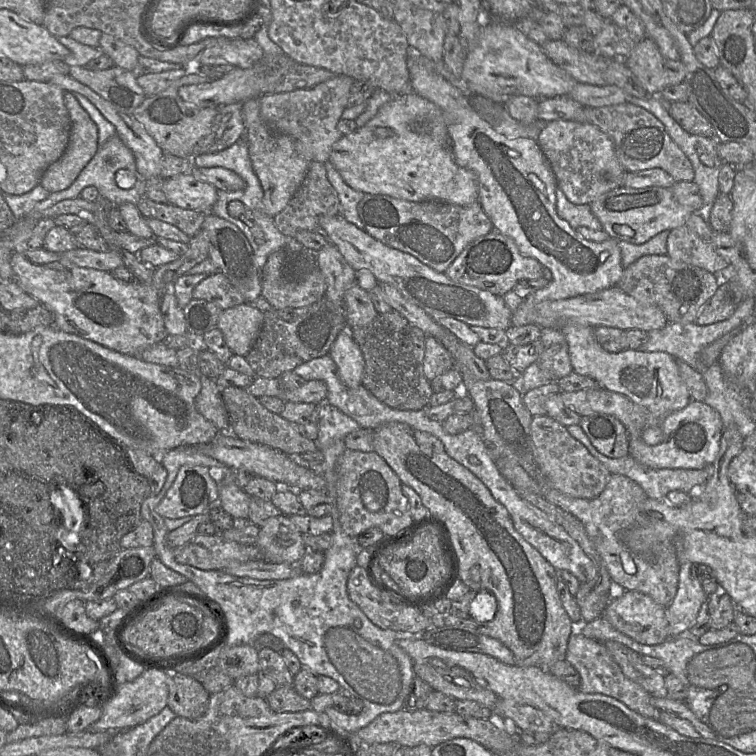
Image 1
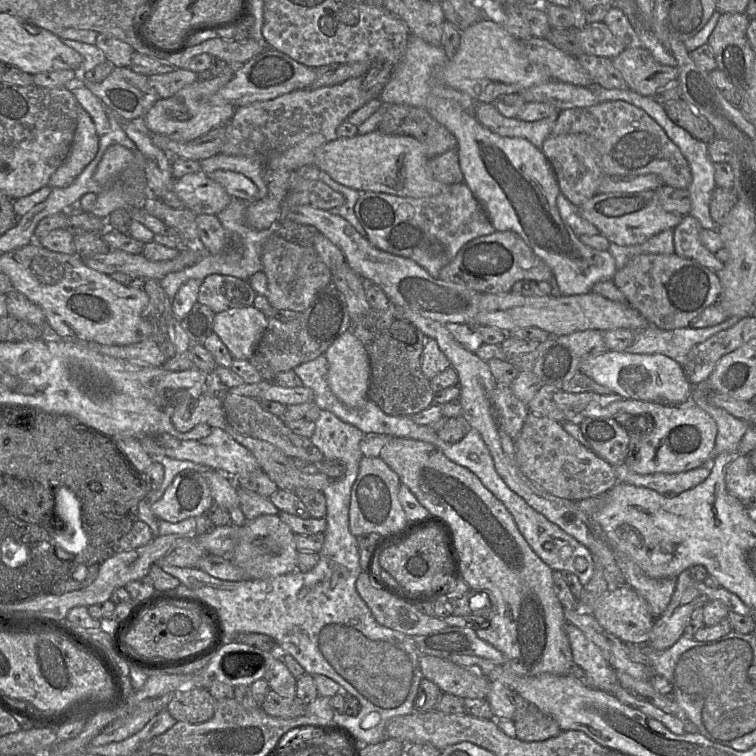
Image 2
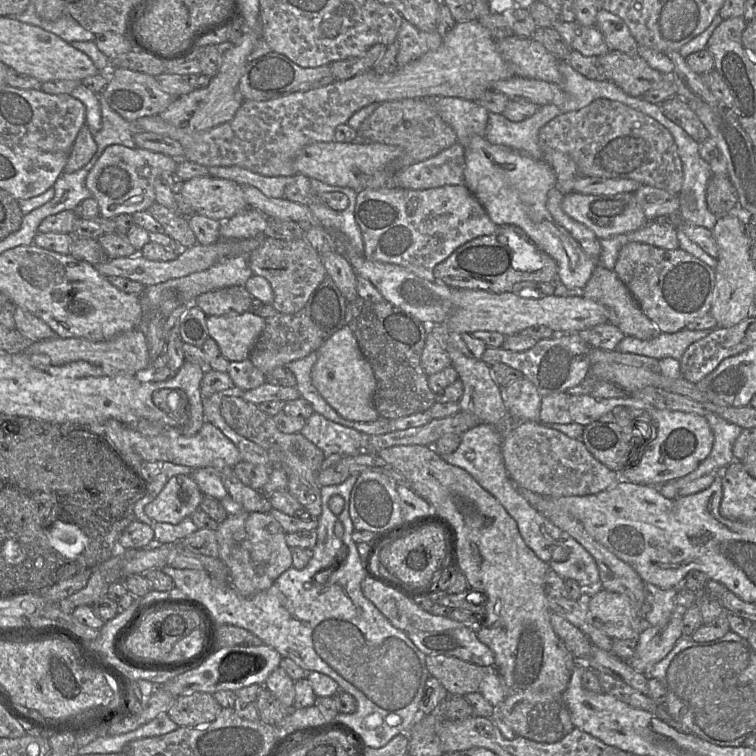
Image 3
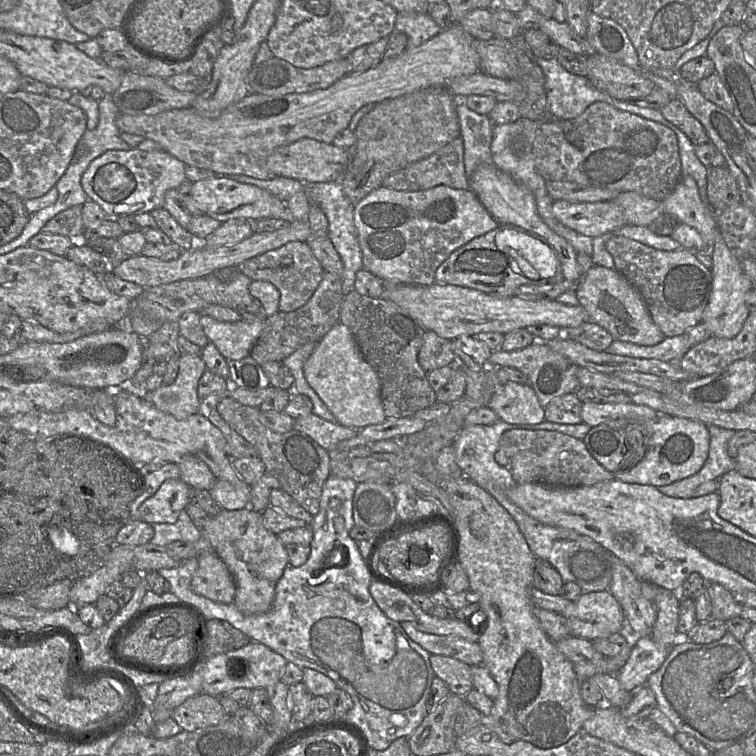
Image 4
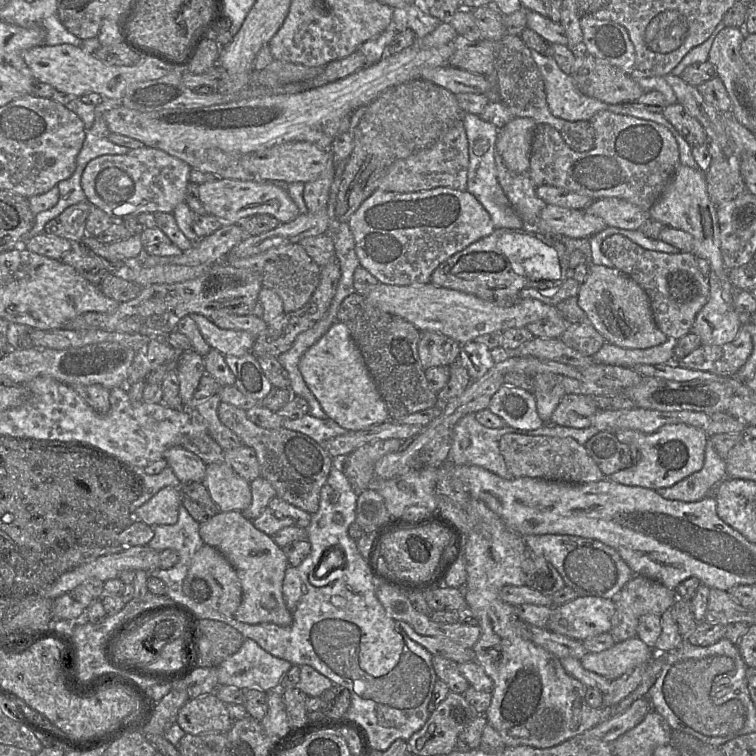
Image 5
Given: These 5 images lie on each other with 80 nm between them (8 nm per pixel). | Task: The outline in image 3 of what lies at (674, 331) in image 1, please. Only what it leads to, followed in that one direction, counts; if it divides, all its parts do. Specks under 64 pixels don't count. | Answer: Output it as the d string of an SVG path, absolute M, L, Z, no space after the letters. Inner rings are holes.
M684 328L675 333L661 332L658 336L649 340L625 336L617 345L615 351L643 355L658 360L671 357L680 361L690 345L705 338L716 329L719 328L694 331Z

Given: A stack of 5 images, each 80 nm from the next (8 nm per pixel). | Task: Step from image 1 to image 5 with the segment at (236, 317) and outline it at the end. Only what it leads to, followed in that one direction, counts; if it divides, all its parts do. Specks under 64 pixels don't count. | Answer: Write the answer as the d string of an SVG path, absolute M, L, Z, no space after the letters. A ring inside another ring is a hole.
M189 314L197 324L204 340L221 354L236 357L251 352L256 337L243 330L222 329L209 318L200 314Z

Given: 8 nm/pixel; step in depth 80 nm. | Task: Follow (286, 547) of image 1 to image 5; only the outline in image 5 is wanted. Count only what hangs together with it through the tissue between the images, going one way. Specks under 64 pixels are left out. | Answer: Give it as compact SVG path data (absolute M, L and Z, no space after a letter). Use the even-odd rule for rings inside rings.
M219 511L199 524L204 544L216 548L235 568L242 587L242 601L234 617L247 624L273 623L290 626L293 617L285 603L282 585L289 566L287 557L272 536L258 530L240 511Z

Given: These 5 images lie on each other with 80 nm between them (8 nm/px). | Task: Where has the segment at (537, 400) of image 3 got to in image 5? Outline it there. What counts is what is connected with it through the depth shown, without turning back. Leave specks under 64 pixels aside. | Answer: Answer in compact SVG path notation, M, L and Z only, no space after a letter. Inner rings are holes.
M504 383L490 399L488 409L513 428L532 430L544 425L537 412L534 394L520 387Z

